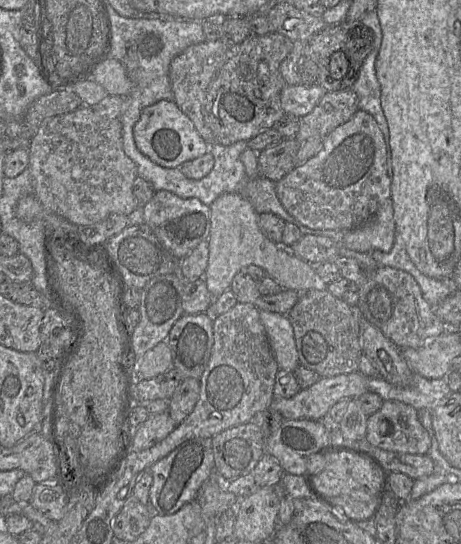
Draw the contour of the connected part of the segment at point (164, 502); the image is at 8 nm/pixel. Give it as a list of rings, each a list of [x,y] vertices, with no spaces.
[[[197,437],[182,443],[166,457],[152,465],[150,470],[153,475],[153,483],[149,492],[150,502],[159,515],[174,514],[196,498],[203,483],[212,471],[215,471],[212,438]]]

